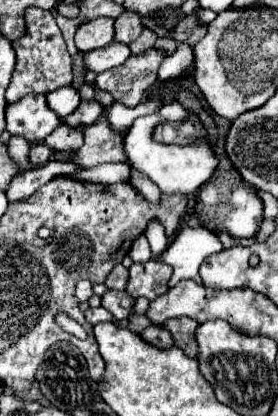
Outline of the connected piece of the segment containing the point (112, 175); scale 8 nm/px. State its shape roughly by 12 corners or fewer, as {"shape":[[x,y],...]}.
{"shape":[[129,163],[79,169],[76,175],[63,175],[101,185],[129,183]]}

